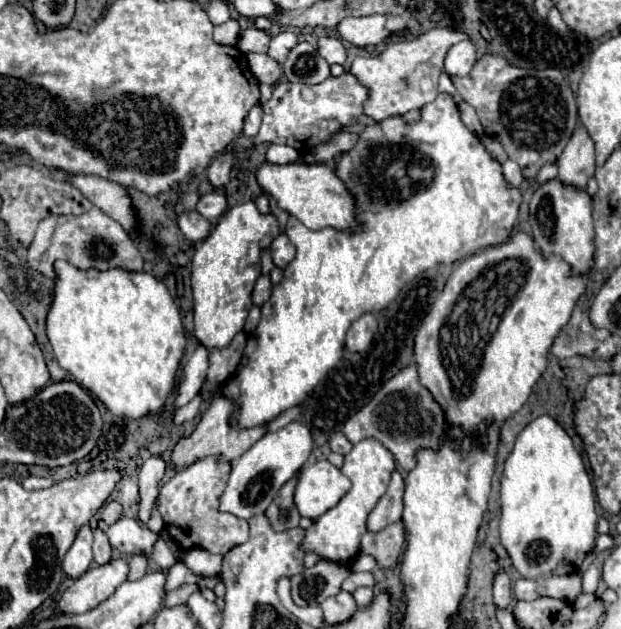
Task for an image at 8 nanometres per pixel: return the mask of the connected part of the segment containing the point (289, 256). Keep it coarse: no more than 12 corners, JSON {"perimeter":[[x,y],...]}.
{"perimeter":[[284,233],[272,241],[274,265],[284,267],[294,259],[296,249]]}

